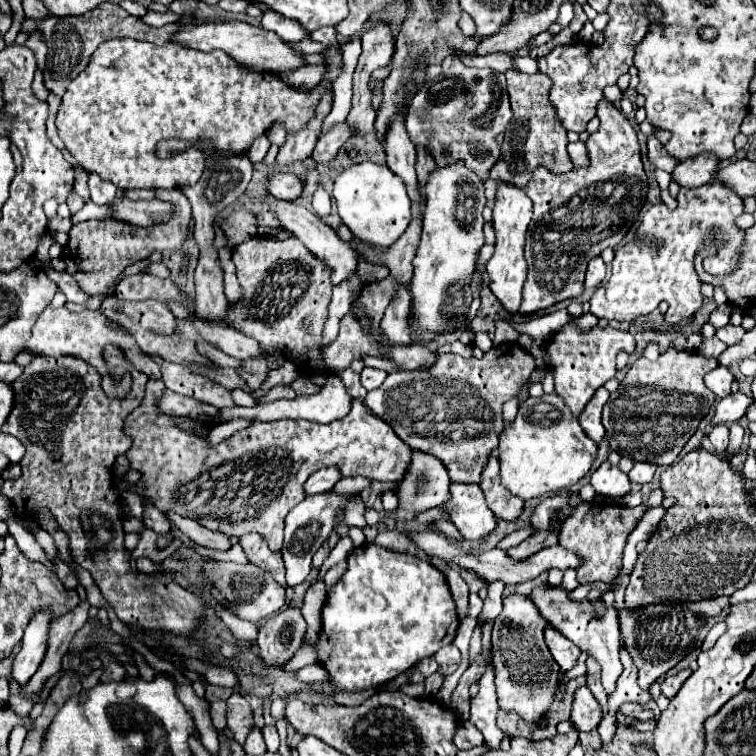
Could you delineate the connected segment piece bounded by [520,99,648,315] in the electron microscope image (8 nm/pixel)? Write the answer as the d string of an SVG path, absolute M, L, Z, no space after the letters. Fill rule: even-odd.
M602 99L602 103L598 105L598 117L600 117L600 129L592 133L588 141L588 151L592 159L590 167L572 169L570 173L562 173L562 175L556 175L546 167L536 167L532 179L524 187L526 195L530 195L534 203L534 217L526 235L528 279L524 283L524 299L522 299L520 315L532 315L560 301L582 295L588 261L592 257L598 257L606 247L616 247L622 243L624 235L628 233L632 223L636 223L640 207L646 201L648 181L642 167L640 145L634 127L626 119L626 115L606 99Z

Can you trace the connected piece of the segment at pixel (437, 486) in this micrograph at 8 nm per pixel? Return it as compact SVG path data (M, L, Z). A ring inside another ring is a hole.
M412 449L412 459L410 465L406 469L404 479L396 485L394 489L396 497L398 497L398 509L394 513L386 511L386 517L392 519L402 519L402 521L412 521L416 519L416 515L434 509L434 507L442 507L450 501L450 477L448 471L444 467L442 461L438 461L438 457L424 453L424 451L416 451Z

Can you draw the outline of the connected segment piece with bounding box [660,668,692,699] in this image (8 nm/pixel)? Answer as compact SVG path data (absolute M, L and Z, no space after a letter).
M687 668L678 673L674 673L674 675L664 677L662 683L660 683L660 691L662 691L662 695L666 695L668 699L672 699L672 697L678 693L678 687L682 687L691 674L692 670Z

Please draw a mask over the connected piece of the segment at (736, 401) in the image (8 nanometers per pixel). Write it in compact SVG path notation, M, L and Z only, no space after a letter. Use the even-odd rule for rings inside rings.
M732 393L726 399L720 399L718 405L716 405L716 413L714 413L710 423L712 425L734 423L734 421L738 421L746 413L750 403L752 403L752 399L746 397L744 393Z

